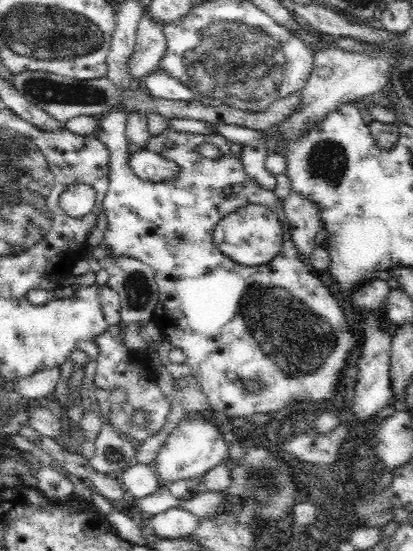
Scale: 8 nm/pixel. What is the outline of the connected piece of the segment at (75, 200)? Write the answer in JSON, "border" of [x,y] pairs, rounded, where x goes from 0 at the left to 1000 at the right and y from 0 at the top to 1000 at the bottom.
{"border":[[[169,332],[145,348],[140,376],[167,396],[199,396],[218,388],[235,348],[211,332]]]}

